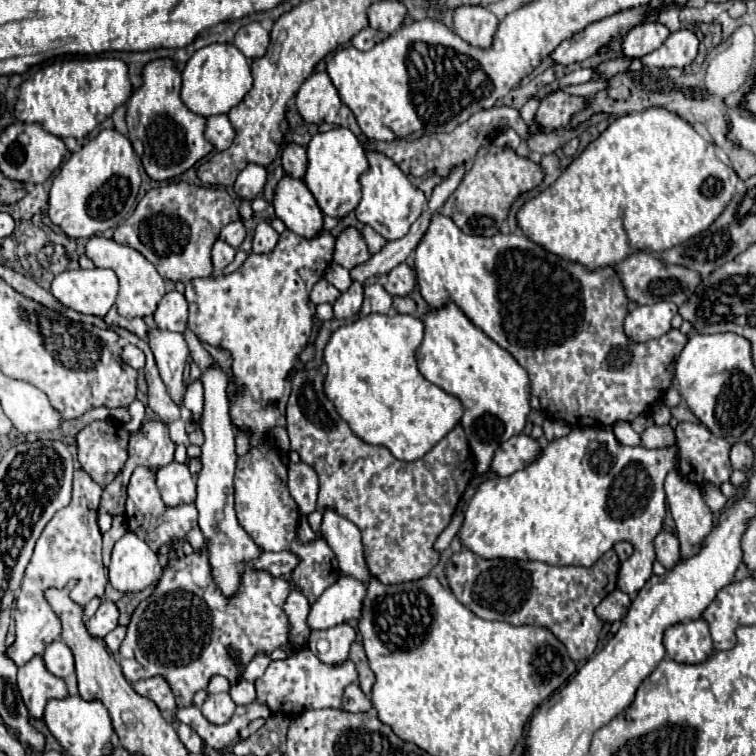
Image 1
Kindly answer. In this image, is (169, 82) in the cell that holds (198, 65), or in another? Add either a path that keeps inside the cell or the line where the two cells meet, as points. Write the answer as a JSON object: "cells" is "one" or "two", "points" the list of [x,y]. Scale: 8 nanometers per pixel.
{"cells":"two","points":[[181,73],[181,98],[184,105],[192,113],[207,118]]}

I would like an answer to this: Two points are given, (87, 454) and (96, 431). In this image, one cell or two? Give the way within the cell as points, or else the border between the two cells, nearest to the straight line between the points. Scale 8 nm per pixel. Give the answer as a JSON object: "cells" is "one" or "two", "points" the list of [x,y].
{"cells":"one","points":[[88,443]]}

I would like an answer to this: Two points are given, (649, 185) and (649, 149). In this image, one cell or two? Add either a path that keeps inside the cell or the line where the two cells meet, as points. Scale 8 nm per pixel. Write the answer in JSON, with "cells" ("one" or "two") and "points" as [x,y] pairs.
{"cells":"one","points":[[649,168]]}

